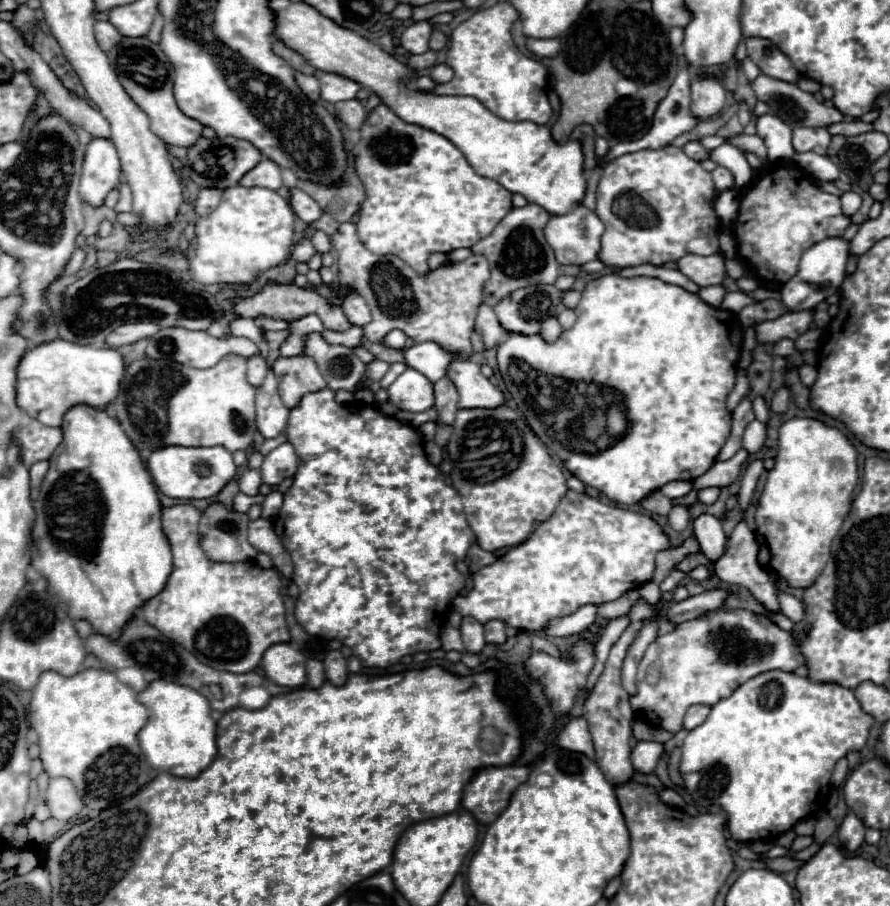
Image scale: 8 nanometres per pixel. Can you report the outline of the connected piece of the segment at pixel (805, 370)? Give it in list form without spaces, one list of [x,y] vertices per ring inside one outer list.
[[[804,364],[799,368],[799,377],[803,384],[811,386],[817,378],[817,367]]]

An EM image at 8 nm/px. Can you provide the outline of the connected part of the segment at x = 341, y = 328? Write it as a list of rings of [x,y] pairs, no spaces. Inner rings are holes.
[[[268,282],[264,288],[260,288],[254,296],[250,298],[234,298],[230,302],[230,312],[234,316],[240,318],[258,318],[258,316],[270,316],[274,320],[286,320],[292,322],[296,318],[300,318],[302,314],[314,312],[318,314],[318,318],[322,320],[326,330],[334,330],[334,332],[346,332],[350,328],[350,322],[346,318],[346,314],[342,312],[342,306],[332,302],[330,298],[322,296],[318,290],[314,288],[300,288],[296,284],[280,284],[280,282]]]

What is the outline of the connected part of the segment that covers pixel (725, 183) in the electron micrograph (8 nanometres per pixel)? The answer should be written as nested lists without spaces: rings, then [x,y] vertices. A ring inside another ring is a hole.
[[[716,166],[716,170],[712,170],[712,178],[718,190],[732,188],[732,174],[724,166]]]

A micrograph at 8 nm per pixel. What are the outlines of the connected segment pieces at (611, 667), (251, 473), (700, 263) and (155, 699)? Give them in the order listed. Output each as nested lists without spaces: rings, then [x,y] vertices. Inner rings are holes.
[[[640,598],[628,612],[630,618],[630,626],[622,632],[622,636],[618,638],[618,642],[612,646],[608,660],[604,664],[604,672],[600,674],[598,682],[594,684],[590,696],[584,702],[584,718],[590,726],[590,734],[594,738],[594,750],[596,750],[596,764],[600,766],[600,770],[604,772],[604,776],[608,778],[610,784],[620,784],[632,778],[634,770],[630,766],[630,738],[632,738],[632,722],[634,722],[634,710],[630,706],[630,696],[626,694],[626,690],[622,688],[622,662],[628,654],[630,644],[636,640],[638,632],[642,630],[644,624],[656,620],[658,612],[656,608],[646,602],[644,598]]]
[[[244,470],[240,480],[238,480],[238,484],[240,484],[240,492],[244,492],[244,494],[258,494],[258,488],[262,484],[260,472],[258,470]]]
[[[686,254],[684,258],[678,260],[678,270],[698,286],[718,286],[726,278],[726,266],[722,254],[714,256]]]
[[[152,680],[142,692],[138,692],[138,700],[148,710],[148,722],[138,732],[138,742],[152,768],[174,776],[194,778],[210,766],[216,758],[216,722],[212,720],[210,704],[202,694],[174,682]]]

